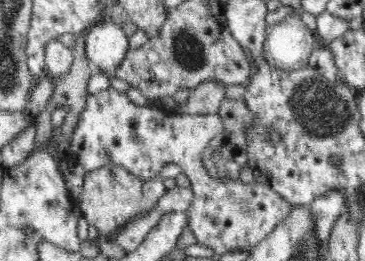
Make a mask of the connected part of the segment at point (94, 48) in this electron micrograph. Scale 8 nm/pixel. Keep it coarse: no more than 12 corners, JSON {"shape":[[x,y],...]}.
{"shape":[[111,20],[85,33],[87,60],[112,73],[129,50],[129,37]]}

